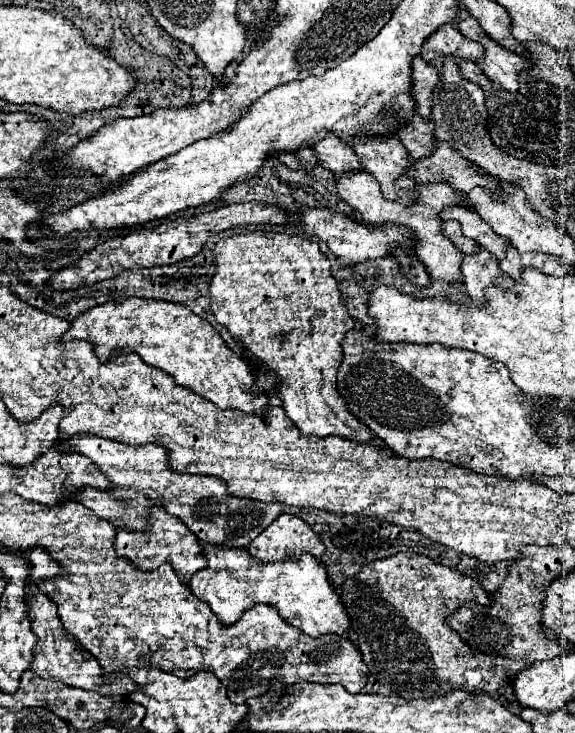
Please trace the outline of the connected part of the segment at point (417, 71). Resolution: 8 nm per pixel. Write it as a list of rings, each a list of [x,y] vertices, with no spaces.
[[[416,58],[412,66],[412,80],[414,80],[414,94],[418,104],[418,114],[422,118],[430,118],[432,112],[432,90],[438,84],[438,70],[424,62],[422,58]]]

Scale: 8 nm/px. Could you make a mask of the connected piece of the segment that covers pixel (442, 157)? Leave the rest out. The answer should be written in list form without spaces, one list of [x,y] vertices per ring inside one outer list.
[[[438,140],[438,148],[422,160],[412,162],[408,176],[420,184],[438,184],[448,182],[462,194],[468,194],[476,186],[484,188],[494,200],[500,200],[502,182],[486,174],[476,164],[470,164],[458,150],[448,146],[448,142]]]

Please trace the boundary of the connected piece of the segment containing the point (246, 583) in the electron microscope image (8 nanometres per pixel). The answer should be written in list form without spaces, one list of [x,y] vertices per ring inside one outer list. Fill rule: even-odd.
[[[204,546],[208,568],[200,570],[190,580],[190,590],[196,598],[210,604],[222,626],[232,626],[240,614],[256,604],[268,604],[280,612],[280,616],[294,628],[306,632],[312,638],[322,634],[338,634],[348,638],[350,616],[328,582],[326,566],[304,554],[296,562],[262,564],[248,558],[246,550],[228,550],[222,546]]]

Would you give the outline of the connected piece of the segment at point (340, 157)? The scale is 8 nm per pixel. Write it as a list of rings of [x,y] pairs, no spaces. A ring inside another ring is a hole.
[[[328,134],[324,140],[320,140],[314,146],[314,152],[318,154],[320,164],[334,174],[342,174],[342,170],[344,172],[362,170],[362,164],[354,154],[354,150],[344,142],[340,142],[334,134]]]

